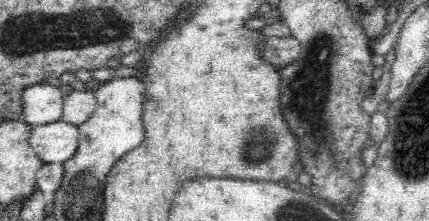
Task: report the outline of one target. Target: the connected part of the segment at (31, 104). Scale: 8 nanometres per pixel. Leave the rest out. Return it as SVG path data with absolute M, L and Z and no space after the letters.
M48 82L30 85L22 93L23 120L33 128L59 120L62 117L64 96L62 88Z

